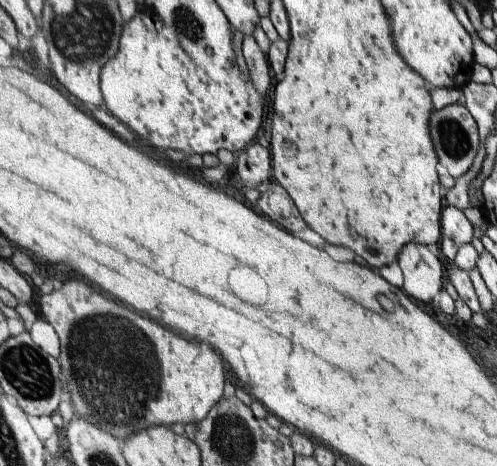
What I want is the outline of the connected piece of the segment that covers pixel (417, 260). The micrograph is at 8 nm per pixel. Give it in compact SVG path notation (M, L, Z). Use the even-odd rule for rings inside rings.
M404 245L397 261L404 274L403 289L417 303L428 305L443 289L442 264L426 245Z

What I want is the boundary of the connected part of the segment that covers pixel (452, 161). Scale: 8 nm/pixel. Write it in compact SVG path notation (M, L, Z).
M454 103L444 108L434 109L430 116L430 136L440 164L451 176L458 178L470 170L474 159L478 156L481 140L478 125L466 106Z

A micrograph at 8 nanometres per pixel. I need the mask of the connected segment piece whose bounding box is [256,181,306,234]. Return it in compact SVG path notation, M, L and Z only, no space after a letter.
M272 181L272 186L261 194L256 205L274 222L280 222L280 226L284 226L286 230L292 230L294 234L306 228L306 221L300 218L301 214L294 199L278 182Z

